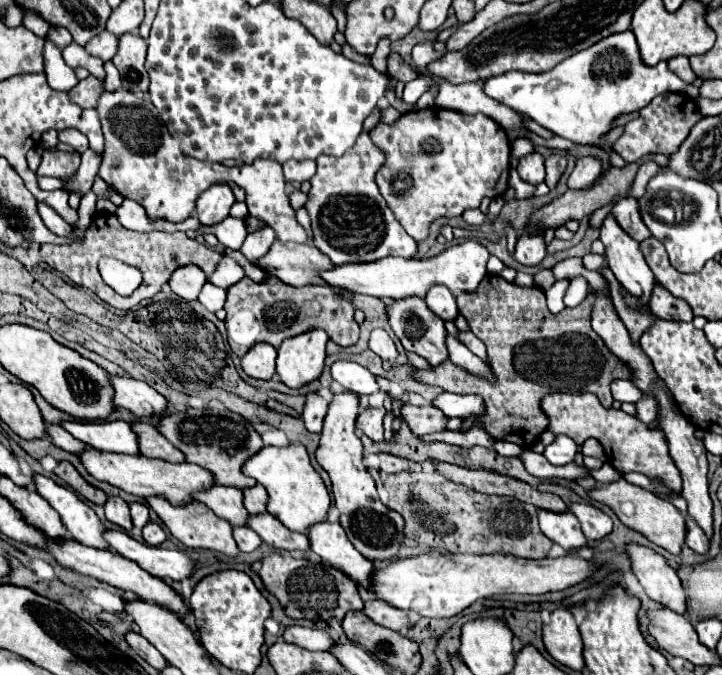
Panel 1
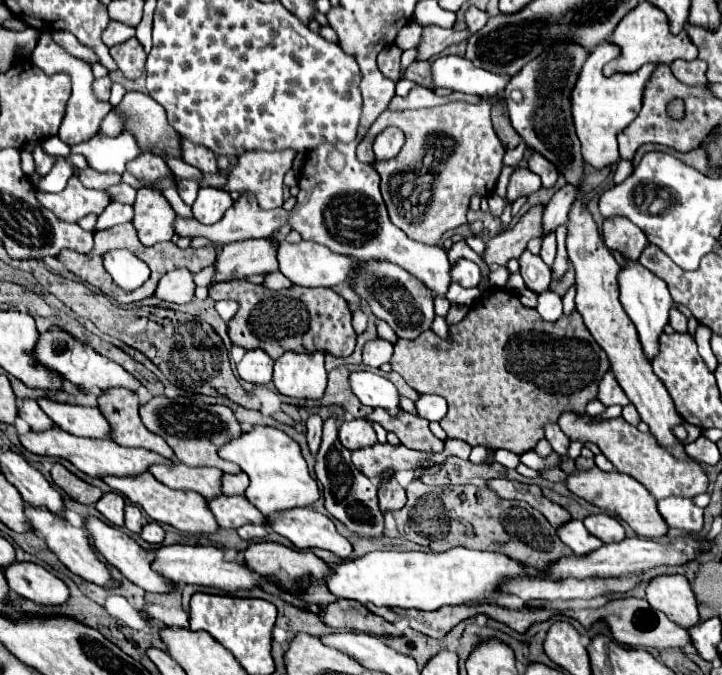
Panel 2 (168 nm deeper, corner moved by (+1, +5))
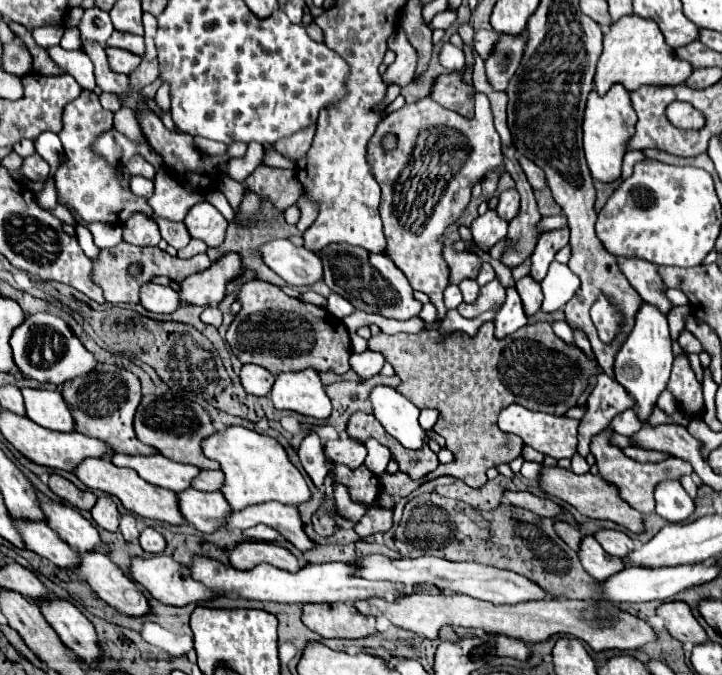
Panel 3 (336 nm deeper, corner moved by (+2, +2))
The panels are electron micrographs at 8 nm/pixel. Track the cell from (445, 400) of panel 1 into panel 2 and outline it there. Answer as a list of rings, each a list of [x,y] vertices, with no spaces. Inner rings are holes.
[[[425,394],[415,402],[415,406],[417,406],[419,416],[429,422],[439,422],[447,414],[447,400],[441,396],[433,396],[433,394],[427,396]]]

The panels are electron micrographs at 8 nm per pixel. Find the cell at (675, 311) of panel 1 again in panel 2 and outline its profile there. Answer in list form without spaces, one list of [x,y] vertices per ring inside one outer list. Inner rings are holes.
[[[671,310],[671,322],[669,322],[669,324],[671,324],[673,330],[679,332],[679,334],[685,334],[685,332],[687,332],[687,318],[685,318],[679,310]]]

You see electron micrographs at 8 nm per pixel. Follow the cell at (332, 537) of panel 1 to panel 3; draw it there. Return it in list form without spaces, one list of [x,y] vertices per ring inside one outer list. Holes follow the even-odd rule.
[[[262,503],[262,505],[242,509],[242,511],[232,511],[226,527],[248,529],[248,527],[254,527],[260,523],[268,525],[272,529],[278,529],[278,533],[282,533],[300,551],[310,551],[310,549],[318,547],[318,543],[306,535],[300,511],[290,505]]]

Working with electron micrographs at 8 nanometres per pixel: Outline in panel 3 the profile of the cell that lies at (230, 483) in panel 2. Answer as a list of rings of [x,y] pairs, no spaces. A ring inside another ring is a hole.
[[[200,471],[198,479],[192,481],[192,487],[200,491],[220,491],[222,489],[222,471]]]

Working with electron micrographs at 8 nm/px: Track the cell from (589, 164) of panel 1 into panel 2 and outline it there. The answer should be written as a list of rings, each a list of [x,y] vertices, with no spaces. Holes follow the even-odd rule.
[[[565,186],[559,192],[555,192],[555,196],[543,210],[543,236],[555,232],[559,226],[567,222],[567,214],[573,200],[575,200],[575,188],[571,186]]]

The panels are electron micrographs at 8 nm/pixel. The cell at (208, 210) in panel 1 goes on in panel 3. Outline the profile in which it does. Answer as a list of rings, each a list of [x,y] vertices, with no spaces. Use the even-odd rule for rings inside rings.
[[[208,201],[196,203],[188,211],[184,223],[186,223],[190,235],[194,239],[202,239],[208,247],[218,247],[224,239],[226,227],[228,227],[228,221],[224,219],[224,215]]]

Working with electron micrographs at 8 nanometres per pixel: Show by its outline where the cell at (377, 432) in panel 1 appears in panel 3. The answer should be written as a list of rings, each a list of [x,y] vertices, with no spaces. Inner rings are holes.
[[[346,435],[338,437],[334,441],[328,441],[324,451],[326,451],[326,461],[332,461],[336,465],[344,463],[350,469],[356,469],[358,465],[362,465],[368,455],[368,449],[364,443],[360,443],[352,437],[346,437]]]

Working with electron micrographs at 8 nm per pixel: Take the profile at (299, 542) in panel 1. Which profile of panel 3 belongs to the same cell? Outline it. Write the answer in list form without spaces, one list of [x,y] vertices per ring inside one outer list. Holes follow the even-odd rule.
[[[186,489],[178,493],[178,503],[184,519],[202,533],[214,533],[226,525],[230,505],[222,493],[204,493],[198,489]]]

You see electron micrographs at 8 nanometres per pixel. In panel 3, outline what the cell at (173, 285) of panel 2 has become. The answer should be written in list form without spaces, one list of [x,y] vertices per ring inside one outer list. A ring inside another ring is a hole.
[[[158,283],[142,285],[140,301],[148,311],[154,311],[154,313],[174,313],[180,307],[178,291]]]

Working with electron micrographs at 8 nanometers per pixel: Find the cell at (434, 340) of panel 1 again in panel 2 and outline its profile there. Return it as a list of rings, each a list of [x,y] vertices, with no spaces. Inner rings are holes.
[[[369,260],[369,262],[359,262],[361,268],[351,270],[349,276],[349,286],[353,288],[353,292],[365,300],[371,308],[371,312],[385,320],[399,338],[417,338],[421,332],[429,330],[435,312],[433,312],[433,294],[431,290],[413,274],[409,274],[407,270],[403,270],[397,264],[391,262],[377,262],[377,260]]]

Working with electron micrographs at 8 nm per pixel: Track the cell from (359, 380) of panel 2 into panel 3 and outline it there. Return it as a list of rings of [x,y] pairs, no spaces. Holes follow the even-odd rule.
[[[376,385],[368,395],[374,417],[382,427],[408,449],[420,449],[424,443],[424,429],[418,423],[420,409],[402,397],[390,385]]]

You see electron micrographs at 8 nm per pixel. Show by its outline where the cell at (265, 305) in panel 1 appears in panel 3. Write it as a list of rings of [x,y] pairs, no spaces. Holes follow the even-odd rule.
[[[248,281],[240,287],[240,313],[228,327],[226,341],[232,353],[242,363],[256,363],[270,373],[300,371],[312,367],[316,371],[334,371],[338,375],[350,369],[350,335],[342,321],[330,315],[324,307],[298,301],[266,281]]]

